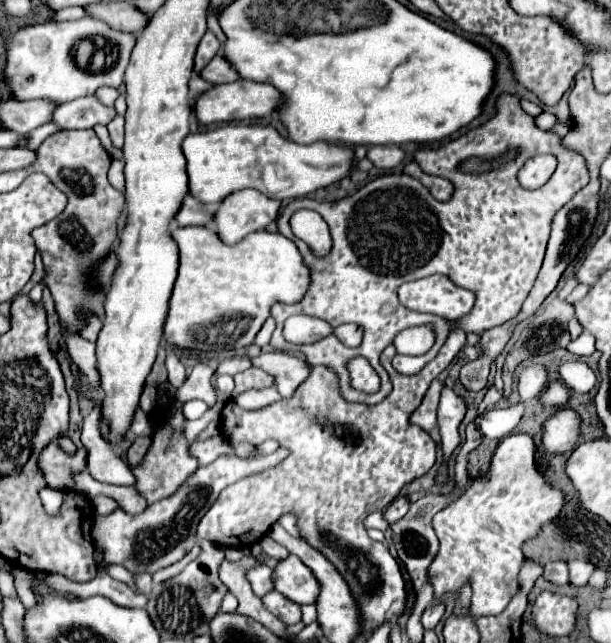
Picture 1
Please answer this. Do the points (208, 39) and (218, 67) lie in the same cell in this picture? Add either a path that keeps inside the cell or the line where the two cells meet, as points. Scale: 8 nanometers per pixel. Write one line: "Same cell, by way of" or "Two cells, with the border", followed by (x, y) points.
Two cells, with the border (196, 74), (197, 72), (200, 72), (208, 63), (210, 63), (210, 61), (220, 52)

